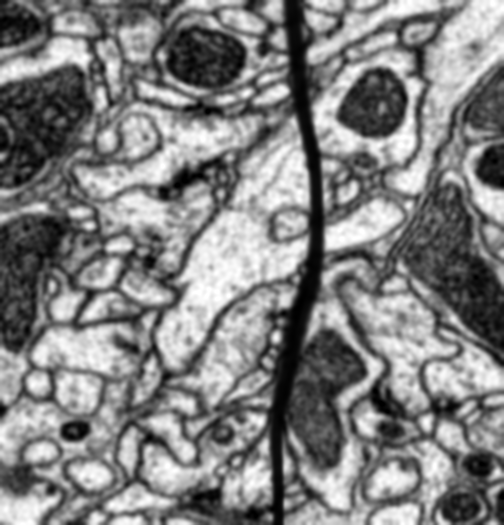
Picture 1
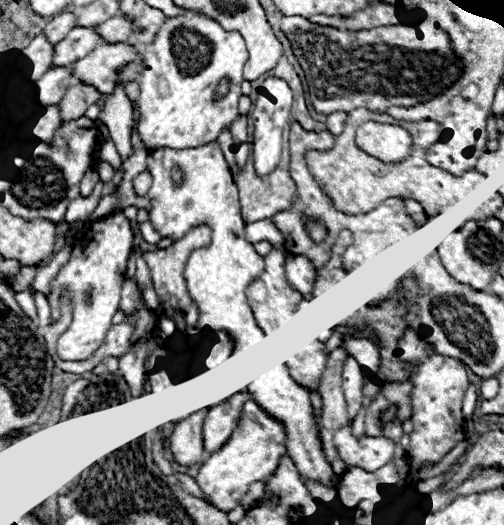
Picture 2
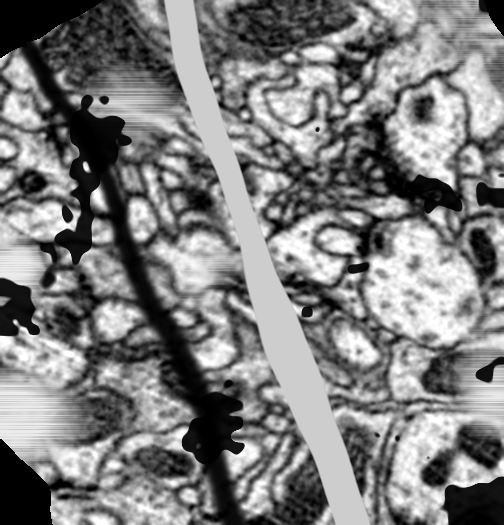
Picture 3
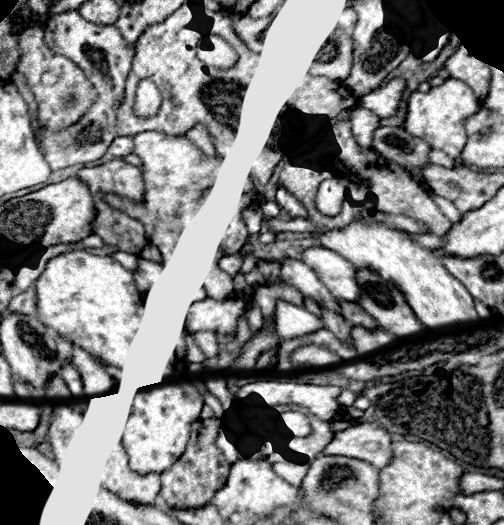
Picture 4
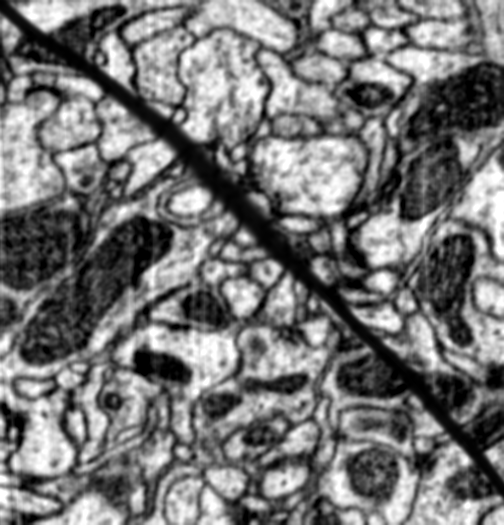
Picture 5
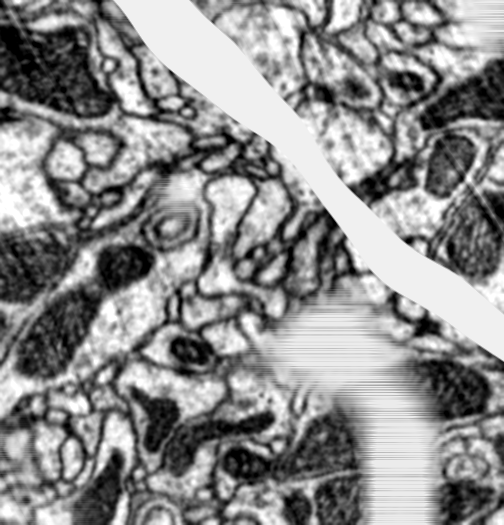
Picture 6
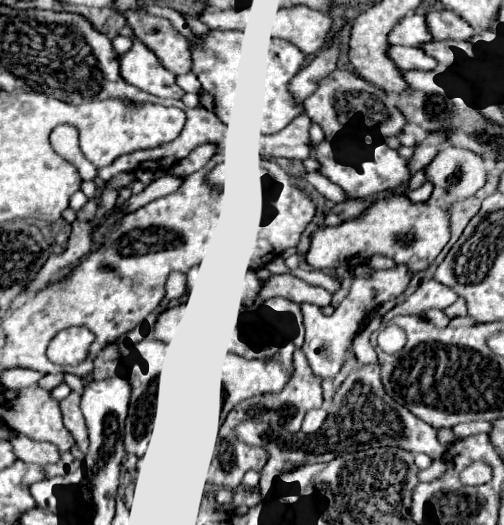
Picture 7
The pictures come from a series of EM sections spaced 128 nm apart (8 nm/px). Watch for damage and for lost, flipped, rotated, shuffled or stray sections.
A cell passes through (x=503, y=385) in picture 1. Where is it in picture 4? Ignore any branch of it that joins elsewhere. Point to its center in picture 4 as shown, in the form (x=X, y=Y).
(x=102, y=51)

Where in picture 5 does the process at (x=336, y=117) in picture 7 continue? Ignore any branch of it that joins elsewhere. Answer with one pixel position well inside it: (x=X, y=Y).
(x=288, y=95)

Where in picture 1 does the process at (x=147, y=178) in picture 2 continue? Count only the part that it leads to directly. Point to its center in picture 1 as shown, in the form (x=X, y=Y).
(x=190, y=138)

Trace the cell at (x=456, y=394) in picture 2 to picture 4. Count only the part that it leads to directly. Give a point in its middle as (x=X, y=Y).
(x=437, y=114)

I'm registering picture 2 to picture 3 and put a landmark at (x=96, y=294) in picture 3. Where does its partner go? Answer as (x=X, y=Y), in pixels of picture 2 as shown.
(x=366, y=396)

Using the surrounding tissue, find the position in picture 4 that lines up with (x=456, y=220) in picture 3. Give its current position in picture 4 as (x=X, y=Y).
(x=78, y=382)

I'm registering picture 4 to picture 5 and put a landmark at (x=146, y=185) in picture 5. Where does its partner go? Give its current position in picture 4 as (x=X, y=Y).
(x=330, y=379)

